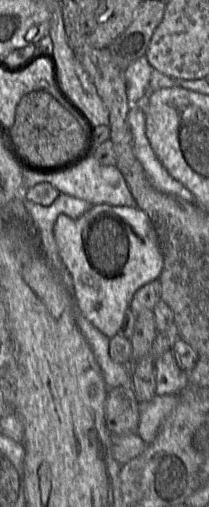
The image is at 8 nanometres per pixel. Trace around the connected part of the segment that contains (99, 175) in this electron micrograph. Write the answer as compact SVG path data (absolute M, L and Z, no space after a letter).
M94 155L70 170L55 174L41 175L23 170L22 179L24 186L27 189L40 182L47 182L54 186L60 194L62 193L85 200L92 205L108 204L111 206L136 206L135 199L129 186L117 166L102 165Z

